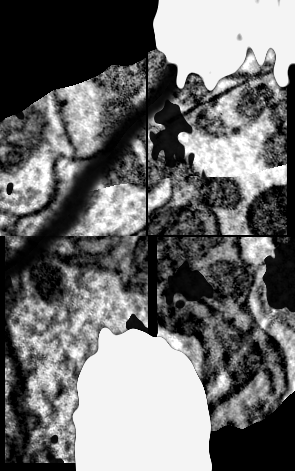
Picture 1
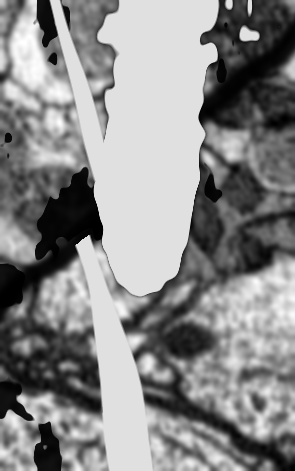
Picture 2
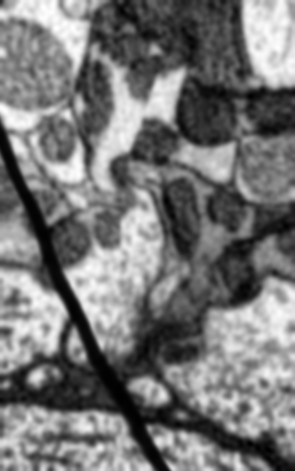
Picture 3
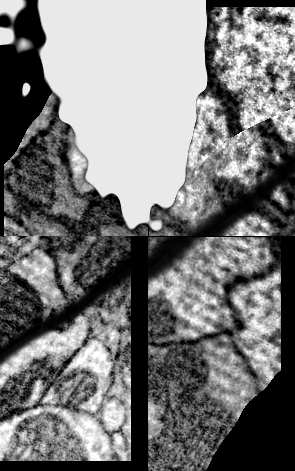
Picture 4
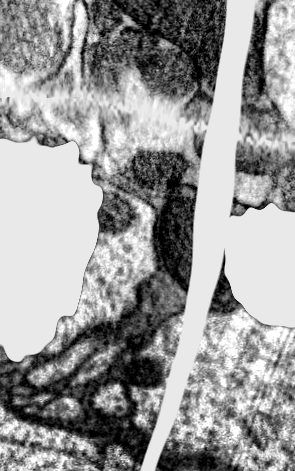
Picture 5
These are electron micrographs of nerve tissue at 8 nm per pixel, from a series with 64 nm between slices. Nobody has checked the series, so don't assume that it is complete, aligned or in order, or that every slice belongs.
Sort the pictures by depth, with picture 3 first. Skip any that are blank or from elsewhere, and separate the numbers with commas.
3, 4, 2, 1, 5

